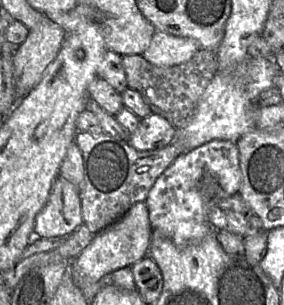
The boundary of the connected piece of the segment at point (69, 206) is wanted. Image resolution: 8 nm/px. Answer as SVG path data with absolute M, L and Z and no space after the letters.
M59 174L48 200L36 215L33 235L37 238L62 238L83 224L79 189Z

